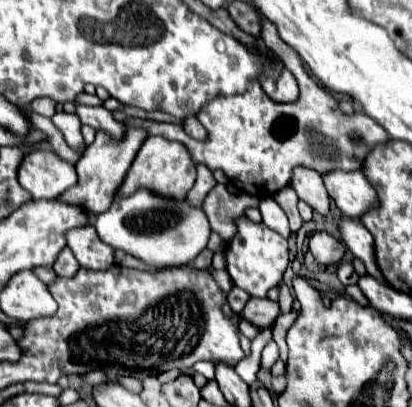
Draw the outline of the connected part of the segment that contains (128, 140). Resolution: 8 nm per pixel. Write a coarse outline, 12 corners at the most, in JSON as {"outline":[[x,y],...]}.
{"outline":[[140,128],[86,148],[78,184],[58,200],[90,216],[108,210],[142,142]]}

